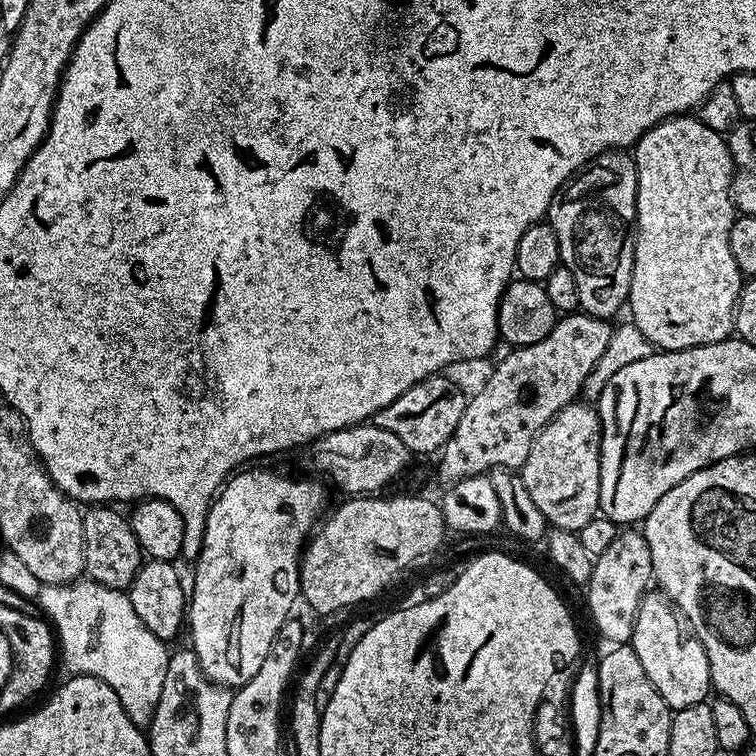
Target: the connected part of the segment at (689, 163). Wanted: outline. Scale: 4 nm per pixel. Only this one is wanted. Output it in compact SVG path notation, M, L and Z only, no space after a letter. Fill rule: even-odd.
M685 114L671 116L656 124L634 145L636 162L636 245L634 246L634 266L630 278L627 311L632 311L631 323L645 335L653 349L666 352L677 352L687 348L706 346L714 342L722 342L733 335L736 326L736 304L740 300L742 273L738 262L734 262L734 254L730 254L730 230L738 217L736 201L732 199L732 155L728 149L728 141L721 133L710 130L710 126L702 126L695 115Z

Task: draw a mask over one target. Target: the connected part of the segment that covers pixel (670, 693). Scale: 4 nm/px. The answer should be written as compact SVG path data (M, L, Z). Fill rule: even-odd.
M663 594L652 595L645 595L640 603L630 647L634 654L638 654L638 662L642 662L646 678L650 678L654 690L658 690L658 694L669 708L675 710L703 704L709 699L708 692L710 693L712 688L710 662L706 658L706 650L695 636L682 627L681 617L672 607L668 597Z

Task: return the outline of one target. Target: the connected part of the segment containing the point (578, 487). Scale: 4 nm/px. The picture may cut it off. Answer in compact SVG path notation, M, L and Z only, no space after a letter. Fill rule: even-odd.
M573 402L558 413L552 423L547 424L536 435L534 446L518 475L524 480L526 490L536 506L545 515L553 528L565 528L579 533L586 522L590 522L600 512L600 413L591 403Z

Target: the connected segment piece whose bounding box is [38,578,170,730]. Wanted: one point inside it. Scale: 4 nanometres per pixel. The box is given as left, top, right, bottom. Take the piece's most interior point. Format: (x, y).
(98, 634)

